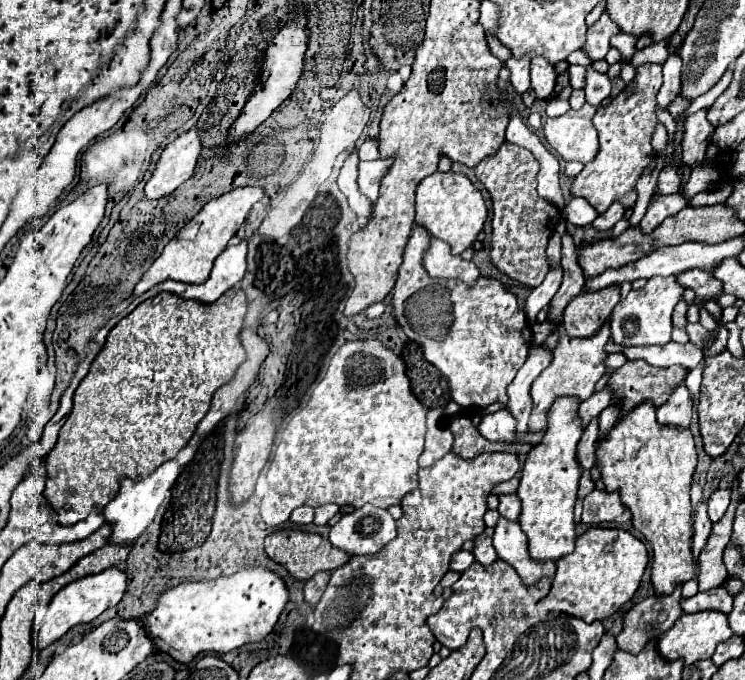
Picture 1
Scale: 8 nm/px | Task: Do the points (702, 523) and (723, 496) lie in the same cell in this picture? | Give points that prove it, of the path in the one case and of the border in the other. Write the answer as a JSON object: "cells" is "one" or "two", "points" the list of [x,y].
{"cells":"two","points":[[706,500],[707,514],[710,518],[710,521],[713,524]]}

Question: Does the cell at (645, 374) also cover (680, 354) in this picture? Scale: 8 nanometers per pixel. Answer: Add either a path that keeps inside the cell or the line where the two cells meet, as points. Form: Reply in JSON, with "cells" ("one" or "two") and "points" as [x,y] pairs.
{"cells":"two","points":[[629,360],[644,360],[654,367],[661,368],[681,365],[684,369],[688,370]]}

